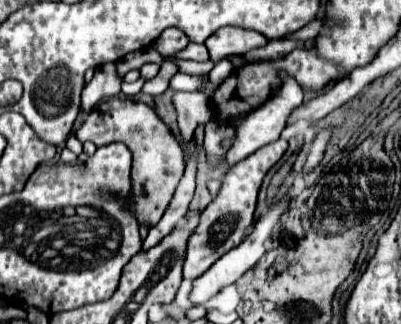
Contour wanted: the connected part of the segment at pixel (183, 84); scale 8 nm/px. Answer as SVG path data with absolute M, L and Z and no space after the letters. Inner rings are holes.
M175 73L169 79L169 87L175 91L205 91L209 99L213 99L219 85L211 83L209 79L203 79L201 75L187 75L187 73Z

